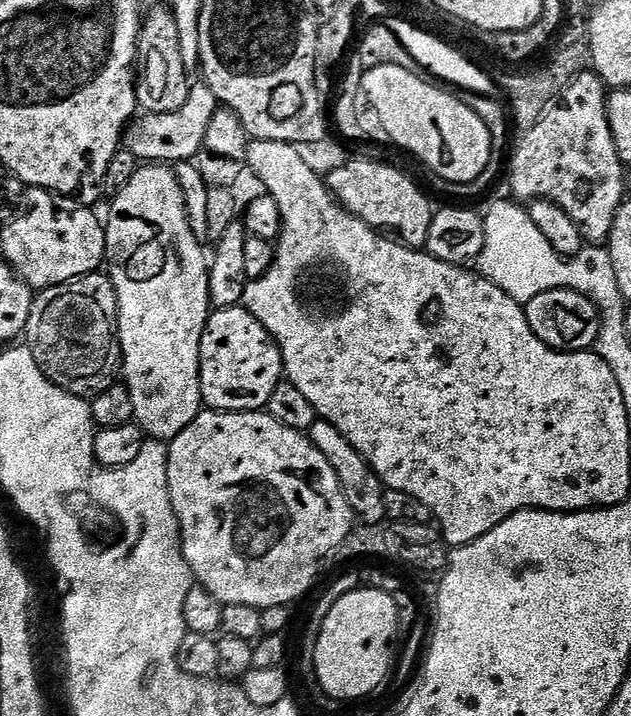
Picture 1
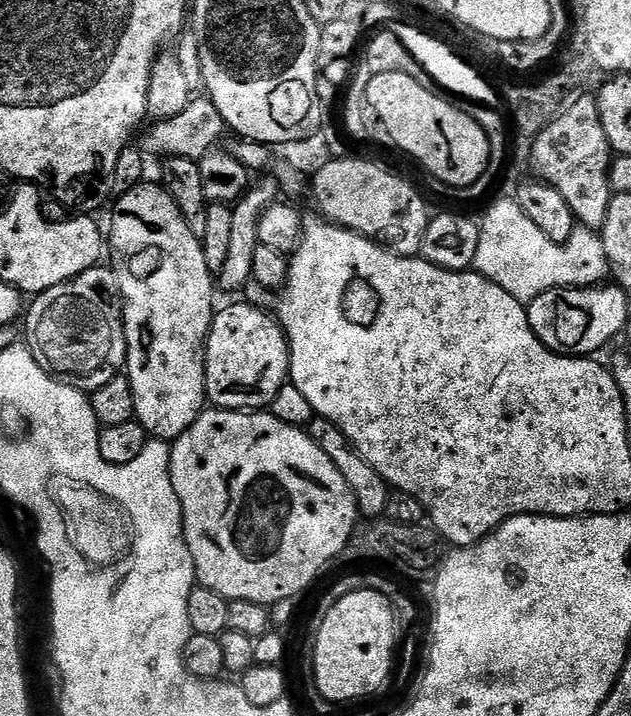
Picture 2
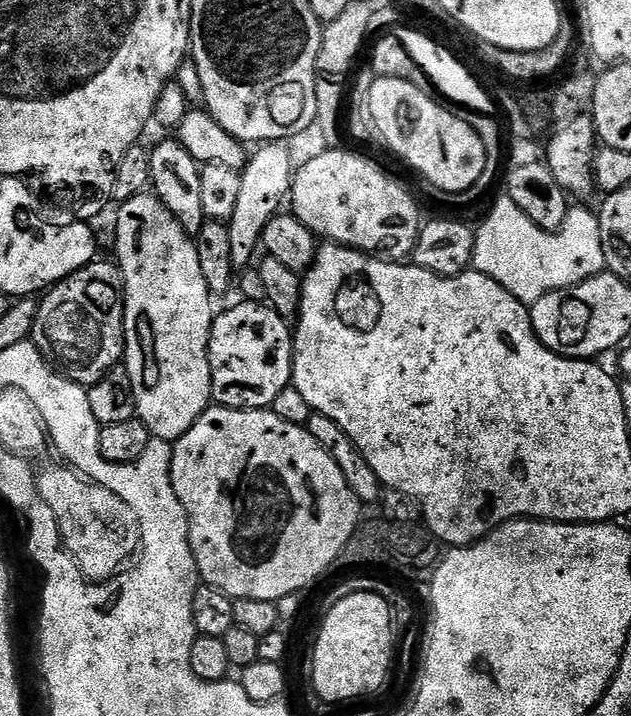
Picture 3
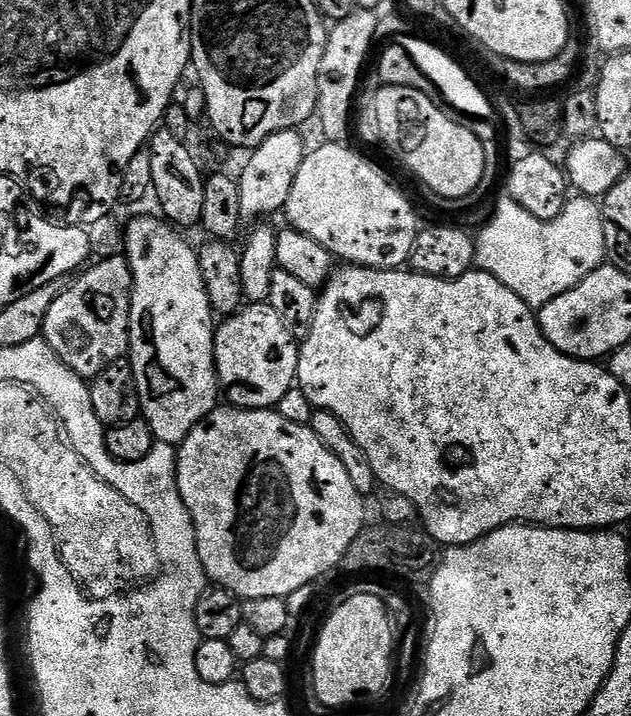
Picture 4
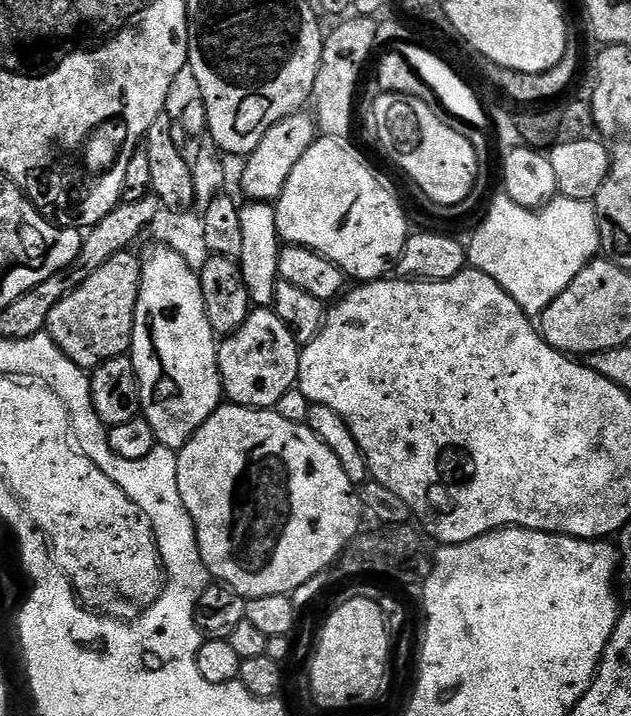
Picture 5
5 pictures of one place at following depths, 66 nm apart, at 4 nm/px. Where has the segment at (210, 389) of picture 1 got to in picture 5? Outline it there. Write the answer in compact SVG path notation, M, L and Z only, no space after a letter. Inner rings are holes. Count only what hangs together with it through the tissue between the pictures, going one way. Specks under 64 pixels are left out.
M256 308L249 312L236 332L223 337L216 354L223 395L243 408L275 409L278 398L297 387L300 350L292 329L285 326L275 310Z

